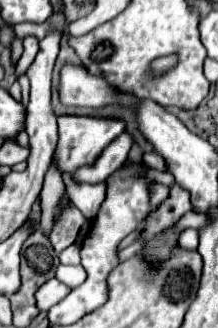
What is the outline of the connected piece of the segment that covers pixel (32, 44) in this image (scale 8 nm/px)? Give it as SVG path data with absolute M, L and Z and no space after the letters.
M25 36L23 38L23 54L17 62L17 76L23 74L31 66L33 58L37 56L37 50L39 50L39 40L35 36Z

